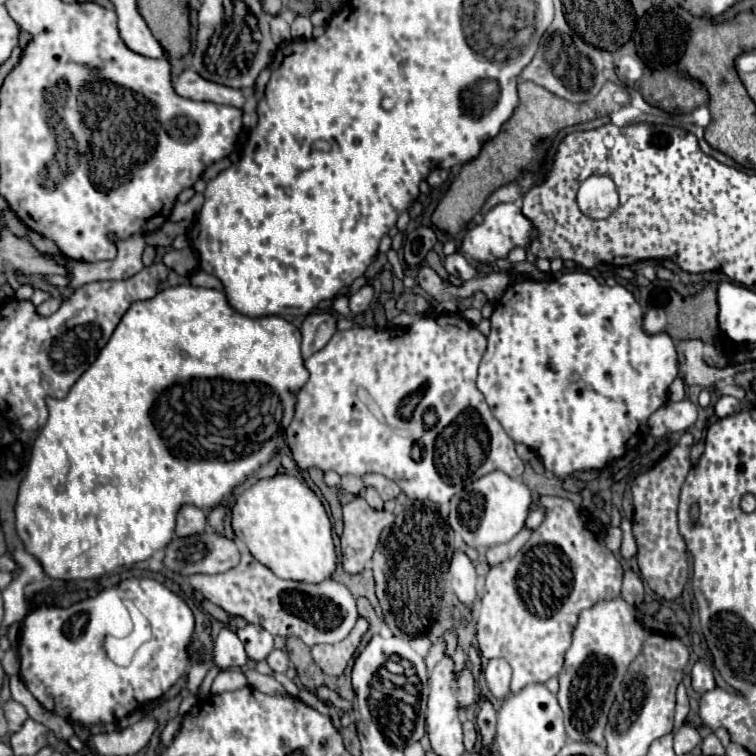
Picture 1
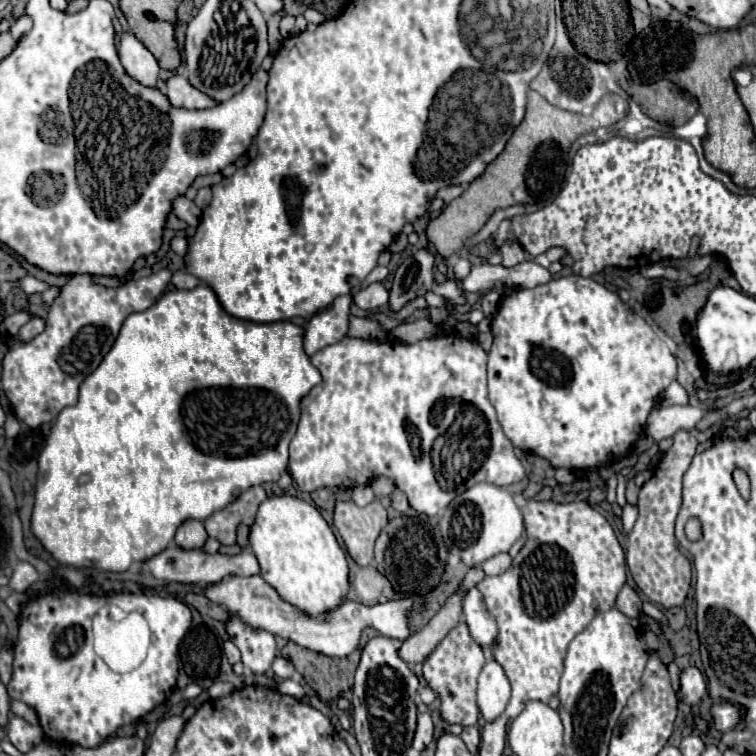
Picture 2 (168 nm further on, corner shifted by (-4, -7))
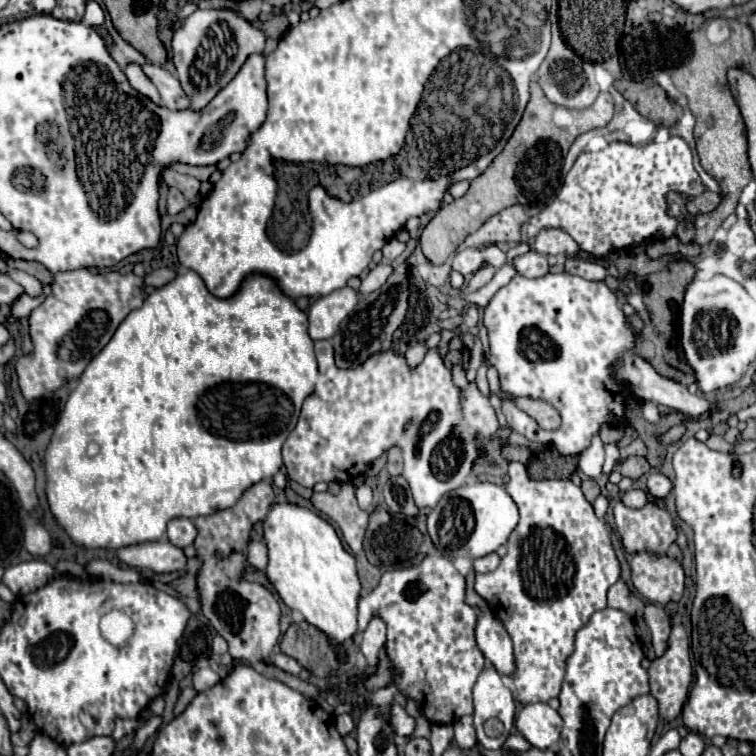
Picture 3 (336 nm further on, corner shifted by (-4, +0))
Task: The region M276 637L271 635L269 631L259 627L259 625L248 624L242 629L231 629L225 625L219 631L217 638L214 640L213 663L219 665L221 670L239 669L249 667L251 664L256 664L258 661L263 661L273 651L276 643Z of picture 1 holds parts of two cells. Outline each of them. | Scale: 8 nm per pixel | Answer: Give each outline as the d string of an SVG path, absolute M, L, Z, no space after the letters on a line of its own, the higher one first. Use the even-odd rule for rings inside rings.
M245 625L242 629L236 629L236 634L242 641L246 657L250 659L251 664L266 660L276 646L276 643L273 643L276 637L259 625Z
M225 625L214 640L213 663L221 670L246 668L251 665L236 630Z

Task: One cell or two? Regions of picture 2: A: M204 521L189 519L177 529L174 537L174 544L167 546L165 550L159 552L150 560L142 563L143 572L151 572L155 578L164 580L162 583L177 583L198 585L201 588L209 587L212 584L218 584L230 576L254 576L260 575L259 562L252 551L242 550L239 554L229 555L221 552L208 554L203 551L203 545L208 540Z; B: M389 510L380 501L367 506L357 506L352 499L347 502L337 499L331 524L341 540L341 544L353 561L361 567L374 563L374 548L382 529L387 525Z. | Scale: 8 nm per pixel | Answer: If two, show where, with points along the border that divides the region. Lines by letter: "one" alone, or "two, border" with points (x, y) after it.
A: two, border (174, 544), (186, 549), (201, 549)
B: one

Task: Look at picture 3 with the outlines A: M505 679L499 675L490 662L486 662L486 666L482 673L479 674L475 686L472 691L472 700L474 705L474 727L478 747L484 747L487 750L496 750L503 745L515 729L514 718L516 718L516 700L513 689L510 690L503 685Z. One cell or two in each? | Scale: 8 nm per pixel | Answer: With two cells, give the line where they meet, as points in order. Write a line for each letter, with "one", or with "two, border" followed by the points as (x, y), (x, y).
A: one

